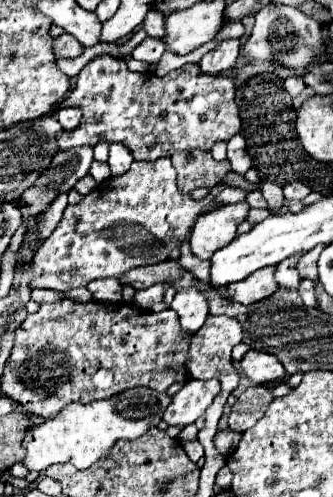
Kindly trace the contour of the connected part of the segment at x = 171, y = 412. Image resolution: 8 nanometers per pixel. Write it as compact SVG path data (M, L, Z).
M189 380L171 400L167 410L163 412L163 420L169 426L187 426L193 424L199 416L205 414L207 406L219 394L217 380Z

